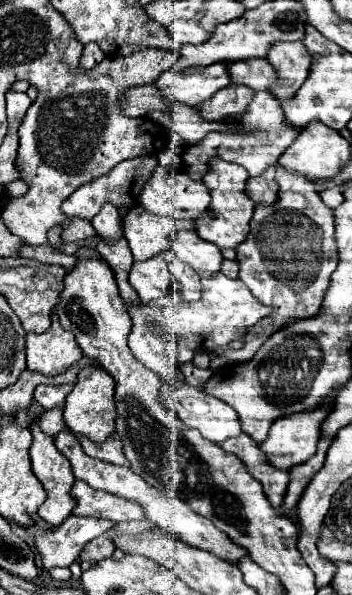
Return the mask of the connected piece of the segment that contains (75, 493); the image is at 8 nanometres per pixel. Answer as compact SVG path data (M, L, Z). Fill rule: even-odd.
M74 480L72 486L72 498L76 500L74 516L90 516L90 518L108 518L114 522L124 520L142 520L144 512L140 504L102 492L86 486L84 480Z

